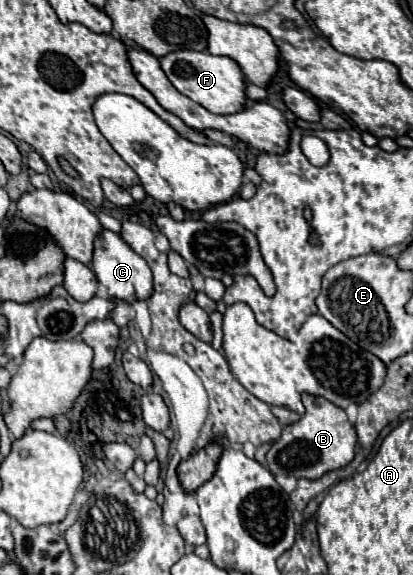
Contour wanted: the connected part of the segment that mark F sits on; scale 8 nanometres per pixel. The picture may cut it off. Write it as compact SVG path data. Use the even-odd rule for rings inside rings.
M176 50L166 54L164 58L164 74L172 82L172 86L204 106L212 114L234 114L244 108L244 74L240 66L228 56L214 56L210 52L194 52L194 50Z

